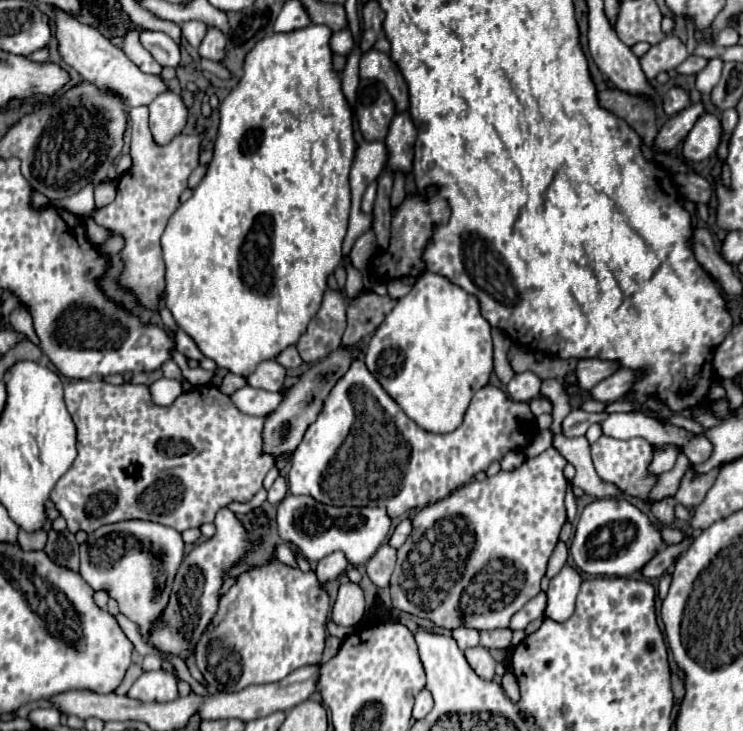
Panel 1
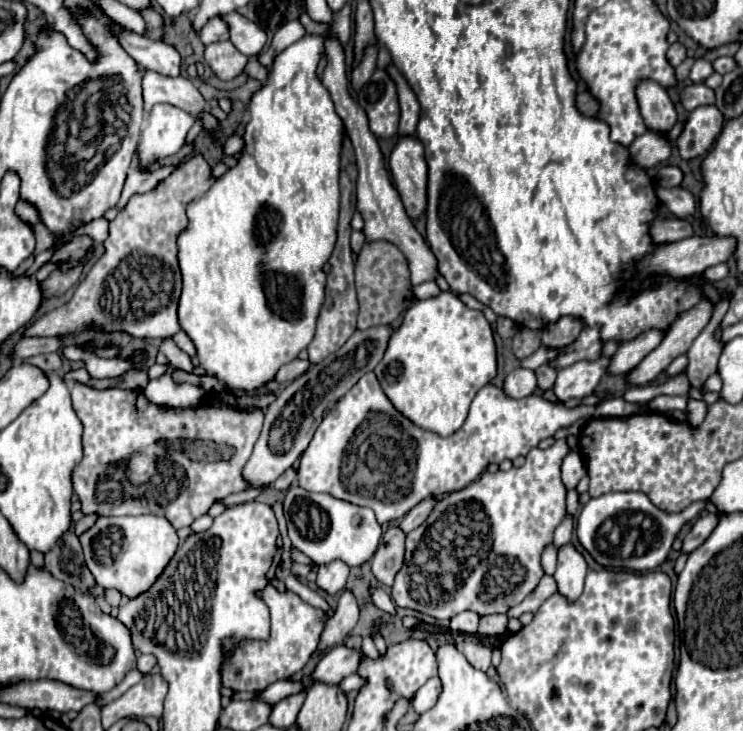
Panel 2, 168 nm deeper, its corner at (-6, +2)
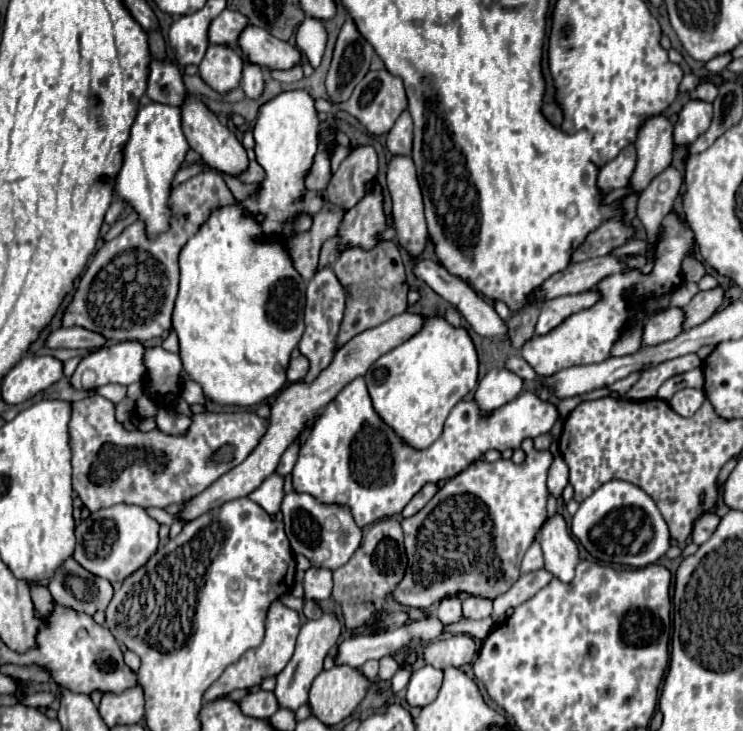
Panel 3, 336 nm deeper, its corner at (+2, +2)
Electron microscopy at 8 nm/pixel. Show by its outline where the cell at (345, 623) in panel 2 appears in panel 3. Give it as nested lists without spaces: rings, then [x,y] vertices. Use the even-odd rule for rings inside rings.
[[[325,613],[321,619],[305,621],[305,625],[301,625],[293,657],[287,663],[287,667],[275,677],[277,679],[275,695],[277,695],[281,707],[297,711],[303,703],[307,703],[309,687],[311,687],[313,679],[323,671],[323,661],[325,661],[327,653],[333,649],[333,645],[337,643],[339,635],[341,635],[341,623],[337,621],[337,617],[333,613]]]

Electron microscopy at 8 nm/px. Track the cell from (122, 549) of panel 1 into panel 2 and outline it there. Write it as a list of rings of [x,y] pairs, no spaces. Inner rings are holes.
[[[135,515],[135,517],[99,517],[97,523],[87,529],[81,537],[85,563],[95,581],[105,589],[117,589],[129,599],[149,591],[157,581],[157,575],[173,559],[179,537],[167,519],[157,515]]]

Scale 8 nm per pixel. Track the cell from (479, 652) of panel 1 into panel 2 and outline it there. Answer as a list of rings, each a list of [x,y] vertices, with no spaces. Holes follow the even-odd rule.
[[[459,641],[457,649],[463,651],[463,655],[467,657],[467,661],[479,669],[479,671],[487,671],[491,667],[491,649],[483,643],[473,643],[473,641]]]

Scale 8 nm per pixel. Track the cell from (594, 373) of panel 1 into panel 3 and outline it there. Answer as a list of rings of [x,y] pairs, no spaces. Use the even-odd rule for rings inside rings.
[[[669,307],[665,311],[659,311],[645,323],[643,345],[659,345],[677,337],[683,331],[681,327],[683,321],[685,321],[685,311],[679,307]]]

